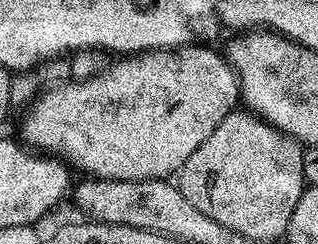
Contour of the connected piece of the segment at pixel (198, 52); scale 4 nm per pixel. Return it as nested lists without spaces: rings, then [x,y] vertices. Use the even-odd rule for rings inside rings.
[[[181,46],[176,50],[129,54],[114,59],[106,72],[95,74],[95,78],[61,82],[42,92],[24,109],[20,139],[30,149],[60,158],[89,178],[169,180],[180,173],[187,158],[207,142],[211,130],[215,130],[215,126],[219,126],[219,122],[223,122],[238,104],[239,85],[233,67],[213,48]]]

